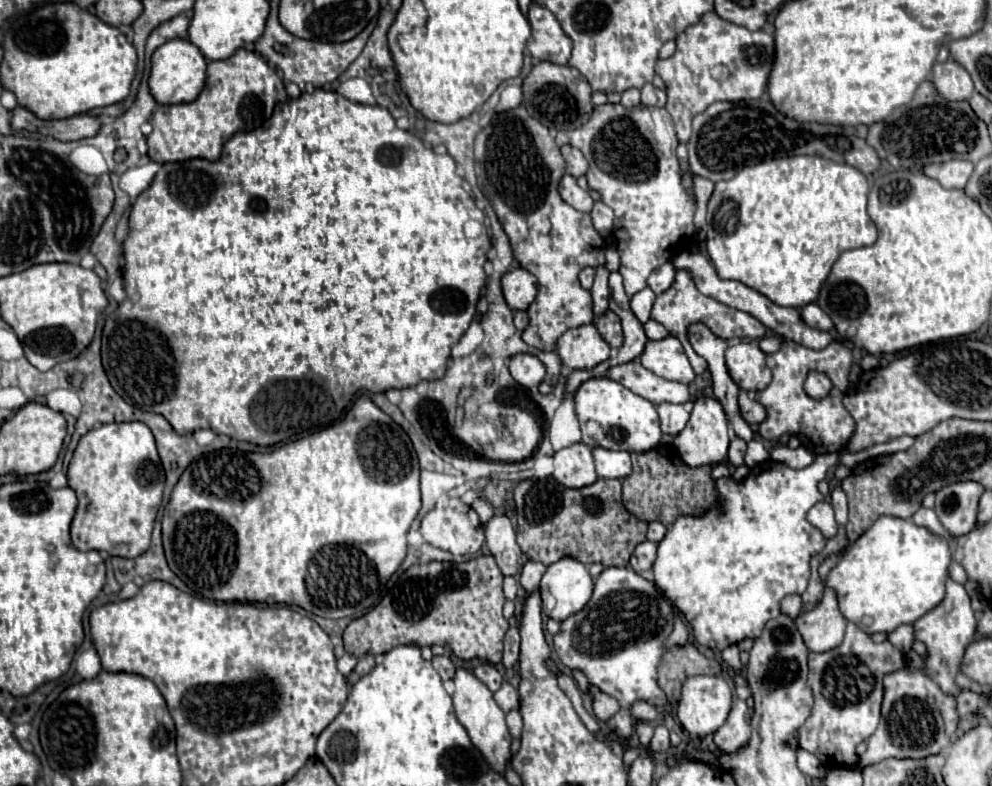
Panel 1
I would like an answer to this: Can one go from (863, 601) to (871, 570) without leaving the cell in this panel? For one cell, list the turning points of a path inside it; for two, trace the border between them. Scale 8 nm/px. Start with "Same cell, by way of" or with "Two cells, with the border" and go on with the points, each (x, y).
Same cell, by way of (868, 586)

